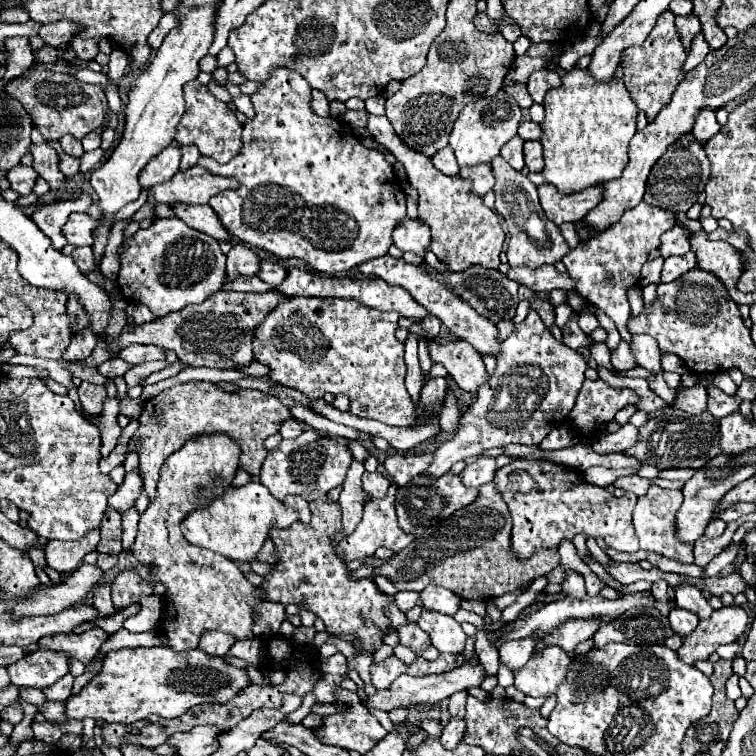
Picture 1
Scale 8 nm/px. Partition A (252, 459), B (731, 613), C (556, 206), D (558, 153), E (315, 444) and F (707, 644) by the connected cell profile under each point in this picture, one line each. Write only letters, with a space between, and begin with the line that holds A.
A
B F
C
D
E

